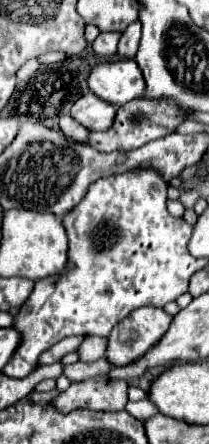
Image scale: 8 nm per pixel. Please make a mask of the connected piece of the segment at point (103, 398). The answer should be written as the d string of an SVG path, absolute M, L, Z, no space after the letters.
M103 376L73 382L51 404L59 412L71 412L75 408L105 410L105 412L123 410L127 404L127 382L103 382Z

